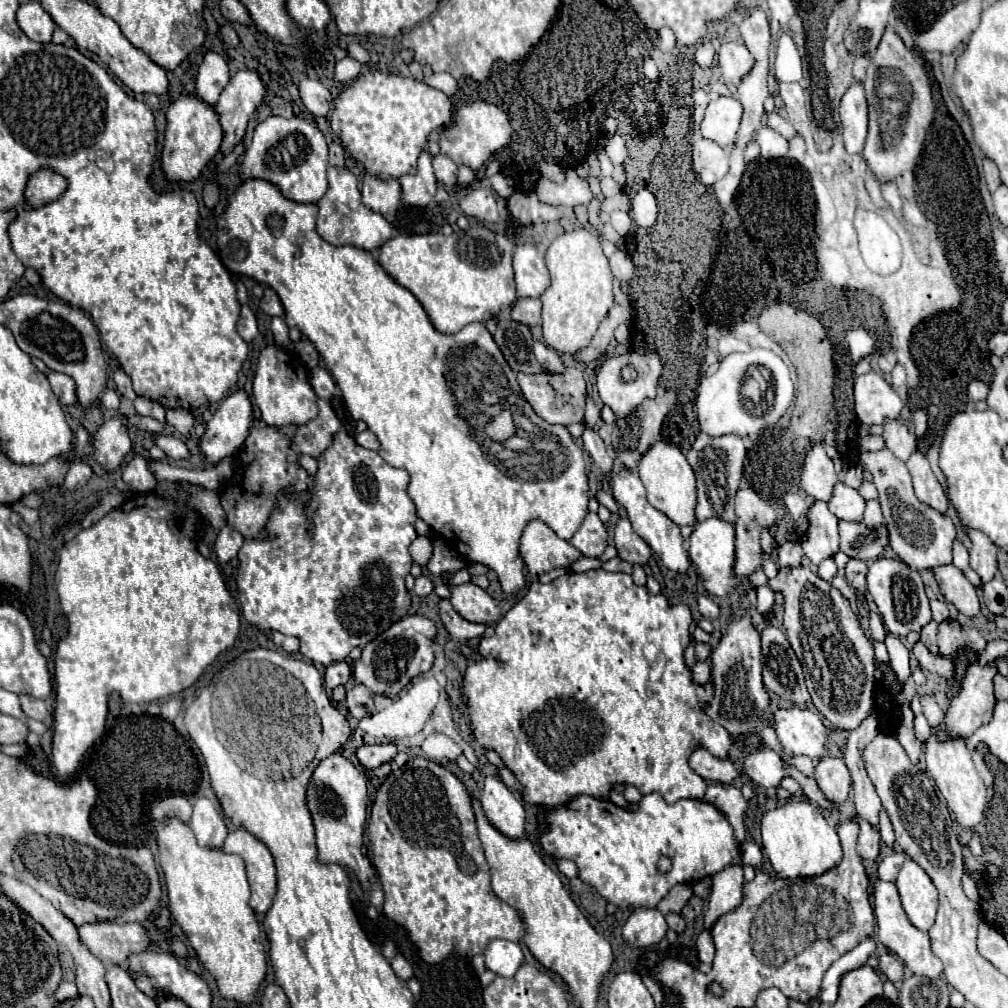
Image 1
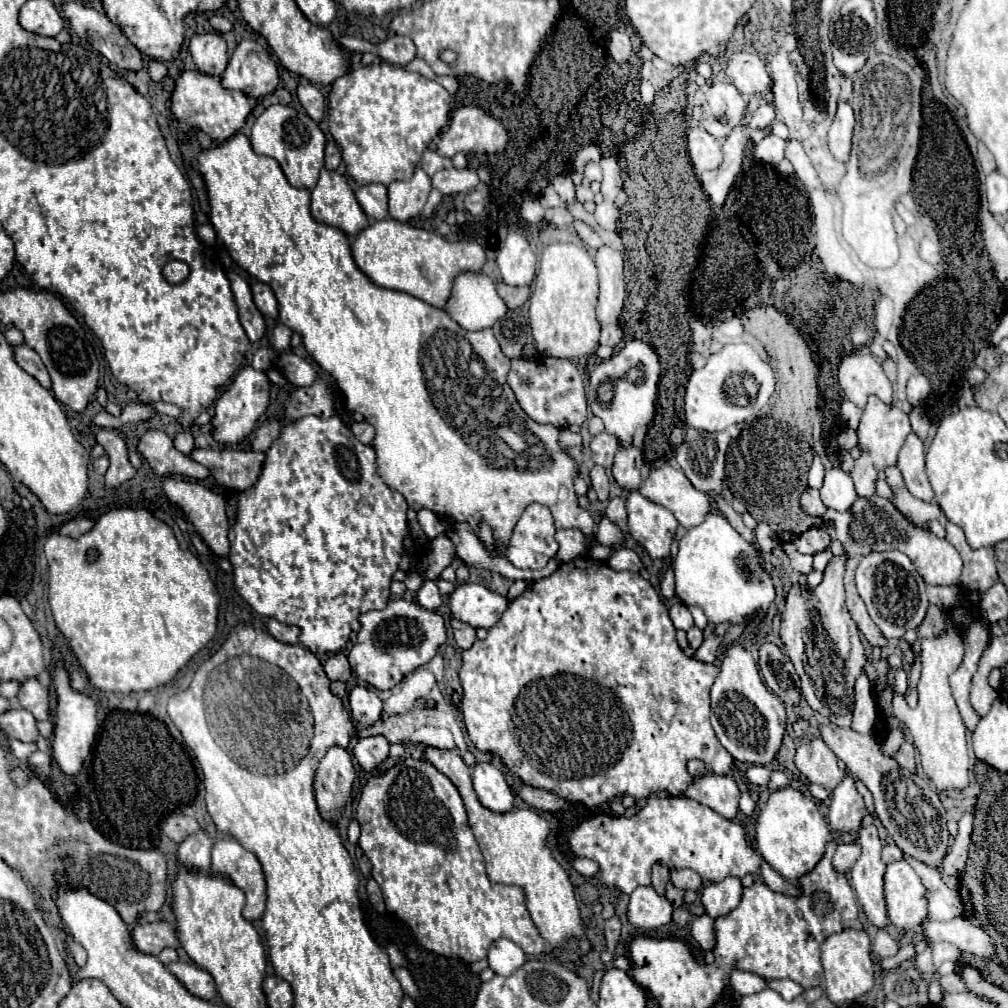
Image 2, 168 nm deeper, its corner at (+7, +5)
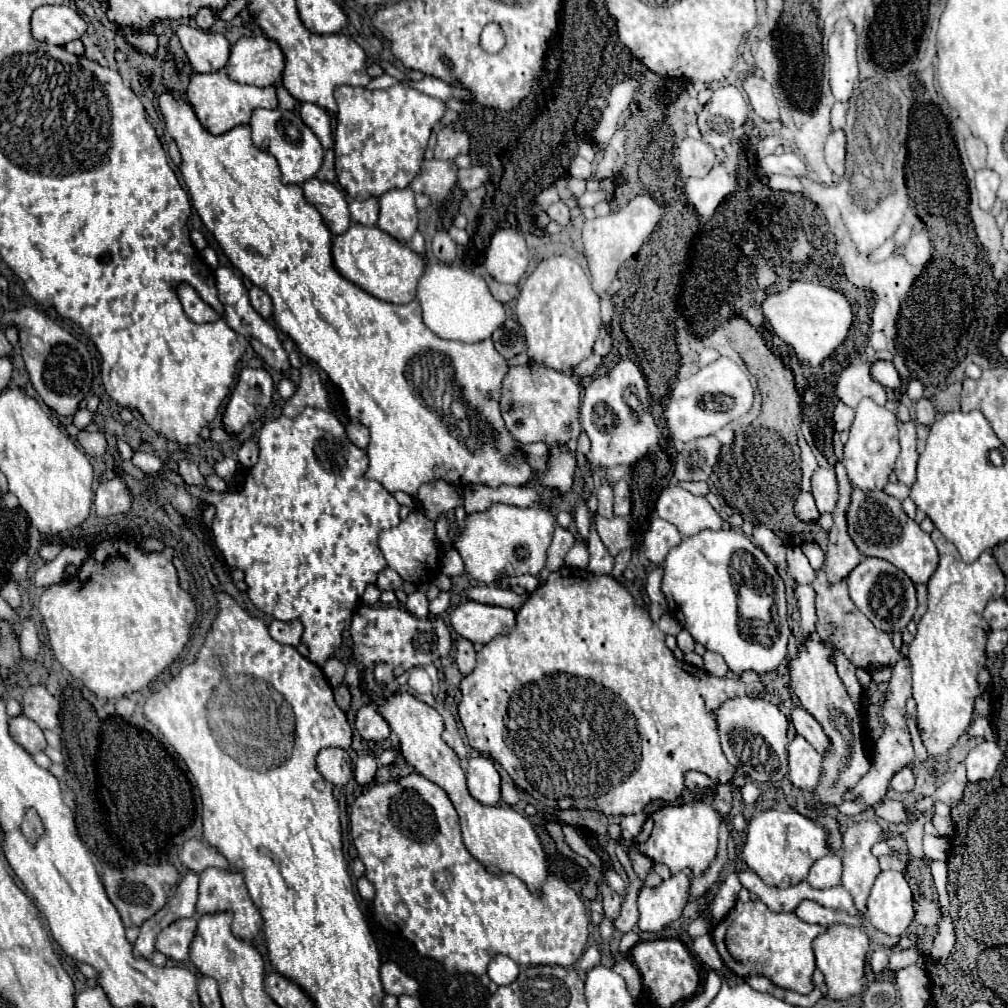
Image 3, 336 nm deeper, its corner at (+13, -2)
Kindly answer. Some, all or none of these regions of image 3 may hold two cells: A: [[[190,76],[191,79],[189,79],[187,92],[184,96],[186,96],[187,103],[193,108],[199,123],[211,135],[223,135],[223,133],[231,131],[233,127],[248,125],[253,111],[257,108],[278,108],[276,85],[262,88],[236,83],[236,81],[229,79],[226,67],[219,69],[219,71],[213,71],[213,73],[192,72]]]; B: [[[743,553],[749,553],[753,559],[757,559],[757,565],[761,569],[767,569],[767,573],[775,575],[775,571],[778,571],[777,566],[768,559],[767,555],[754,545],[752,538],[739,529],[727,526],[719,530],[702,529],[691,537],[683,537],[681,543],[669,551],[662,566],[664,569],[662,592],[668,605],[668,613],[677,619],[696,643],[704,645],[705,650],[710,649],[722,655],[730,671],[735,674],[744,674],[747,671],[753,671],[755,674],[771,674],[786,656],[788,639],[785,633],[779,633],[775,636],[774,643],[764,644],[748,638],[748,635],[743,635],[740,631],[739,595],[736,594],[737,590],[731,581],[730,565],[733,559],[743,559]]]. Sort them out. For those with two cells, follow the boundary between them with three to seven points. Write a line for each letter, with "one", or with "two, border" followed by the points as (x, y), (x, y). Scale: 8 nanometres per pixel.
A: one
B: one

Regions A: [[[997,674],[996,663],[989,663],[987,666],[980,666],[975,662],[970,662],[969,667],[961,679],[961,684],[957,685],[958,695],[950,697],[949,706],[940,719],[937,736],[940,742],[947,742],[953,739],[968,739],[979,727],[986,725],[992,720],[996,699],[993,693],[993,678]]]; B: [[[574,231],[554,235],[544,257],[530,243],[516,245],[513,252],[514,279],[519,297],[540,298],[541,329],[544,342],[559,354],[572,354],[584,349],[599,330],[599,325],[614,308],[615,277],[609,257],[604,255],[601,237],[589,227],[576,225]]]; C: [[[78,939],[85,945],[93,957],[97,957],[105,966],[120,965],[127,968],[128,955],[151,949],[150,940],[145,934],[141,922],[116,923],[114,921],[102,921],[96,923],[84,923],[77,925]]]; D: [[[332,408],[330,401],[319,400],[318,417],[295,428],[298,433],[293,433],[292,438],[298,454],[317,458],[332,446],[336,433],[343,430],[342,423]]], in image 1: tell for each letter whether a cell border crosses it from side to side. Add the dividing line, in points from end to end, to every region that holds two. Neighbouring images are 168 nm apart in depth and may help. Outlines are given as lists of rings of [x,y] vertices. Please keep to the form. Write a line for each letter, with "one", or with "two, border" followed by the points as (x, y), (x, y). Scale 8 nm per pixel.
A: one
B: two, border (546, 265), (550, 284), (539, 297)
C: one
D: one

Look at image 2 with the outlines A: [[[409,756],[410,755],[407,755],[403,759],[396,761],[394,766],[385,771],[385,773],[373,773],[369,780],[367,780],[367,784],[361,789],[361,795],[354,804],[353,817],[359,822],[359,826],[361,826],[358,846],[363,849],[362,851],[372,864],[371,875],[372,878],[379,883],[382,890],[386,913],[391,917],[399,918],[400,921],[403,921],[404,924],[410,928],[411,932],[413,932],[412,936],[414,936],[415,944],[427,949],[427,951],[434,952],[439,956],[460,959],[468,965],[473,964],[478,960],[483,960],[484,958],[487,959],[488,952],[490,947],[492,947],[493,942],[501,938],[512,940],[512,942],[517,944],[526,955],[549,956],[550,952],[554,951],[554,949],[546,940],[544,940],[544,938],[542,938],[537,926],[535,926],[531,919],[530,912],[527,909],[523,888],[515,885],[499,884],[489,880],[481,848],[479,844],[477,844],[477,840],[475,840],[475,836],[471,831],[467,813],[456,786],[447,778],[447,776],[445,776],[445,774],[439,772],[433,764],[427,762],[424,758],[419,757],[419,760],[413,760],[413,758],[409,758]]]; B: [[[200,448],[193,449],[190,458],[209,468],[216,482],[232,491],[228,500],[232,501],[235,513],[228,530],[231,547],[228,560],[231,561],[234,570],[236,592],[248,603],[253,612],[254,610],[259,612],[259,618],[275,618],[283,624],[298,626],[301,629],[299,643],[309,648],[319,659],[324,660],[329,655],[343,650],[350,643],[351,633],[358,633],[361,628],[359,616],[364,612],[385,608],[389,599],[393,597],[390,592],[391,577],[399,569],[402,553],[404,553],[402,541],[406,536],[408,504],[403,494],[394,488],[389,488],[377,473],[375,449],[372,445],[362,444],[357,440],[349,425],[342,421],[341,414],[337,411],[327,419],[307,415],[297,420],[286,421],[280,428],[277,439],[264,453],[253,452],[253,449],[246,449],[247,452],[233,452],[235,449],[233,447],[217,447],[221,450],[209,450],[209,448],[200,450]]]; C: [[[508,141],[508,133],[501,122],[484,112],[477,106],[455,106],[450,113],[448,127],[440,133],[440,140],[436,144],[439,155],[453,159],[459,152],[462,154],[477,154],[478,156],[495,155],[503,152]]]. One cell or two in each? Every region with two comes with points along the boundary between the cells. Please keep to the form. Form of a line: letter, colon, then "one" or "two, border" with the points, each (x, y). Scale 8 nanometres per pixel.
A: one
B: two, border (264, 453), (262, 466), (256, 480), (245, 489), (232, 491)
C: one

